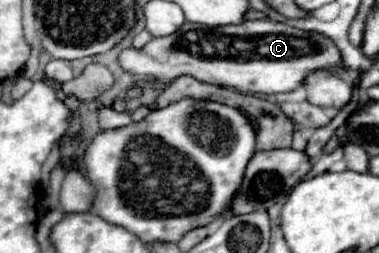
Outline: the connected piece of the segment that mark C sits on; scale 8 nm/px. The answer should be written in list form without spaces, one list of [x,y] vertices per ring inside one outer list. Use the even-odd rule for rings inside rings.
[[[257,19],[257,21],[243,21],[239,25],[225,25],[219,27],[221,35],[239,37],[239,39],[253,39],[257,43],[257,55],[247,59],[227,59],[227,57],[203,57],[191,55],[187,49],[179,49],[179,31],[167,37],[153,37],[145,47],[123,49],[117,57],[119,65],[131,75],[153,77],[157,83],[171,83],[177,77],[191,75],[201,83],[221,85],[221,87],[235,87],[243,93],[287,93],[301,87],[301,77],[309,73],[309,69],[333,69],[333,73],[341,71],[341,55],[337,47],[327,37],[319,33],[307,33],[293,29],[289,25],[277,25],[275,21]]]

